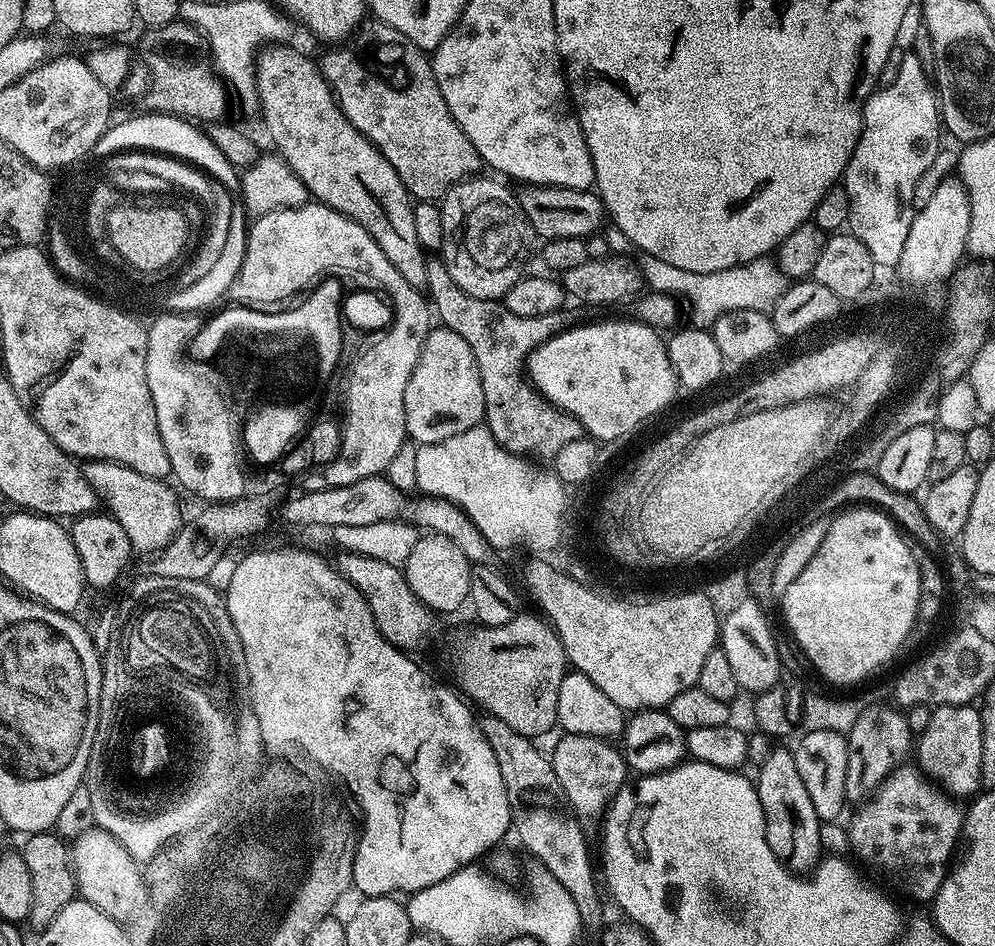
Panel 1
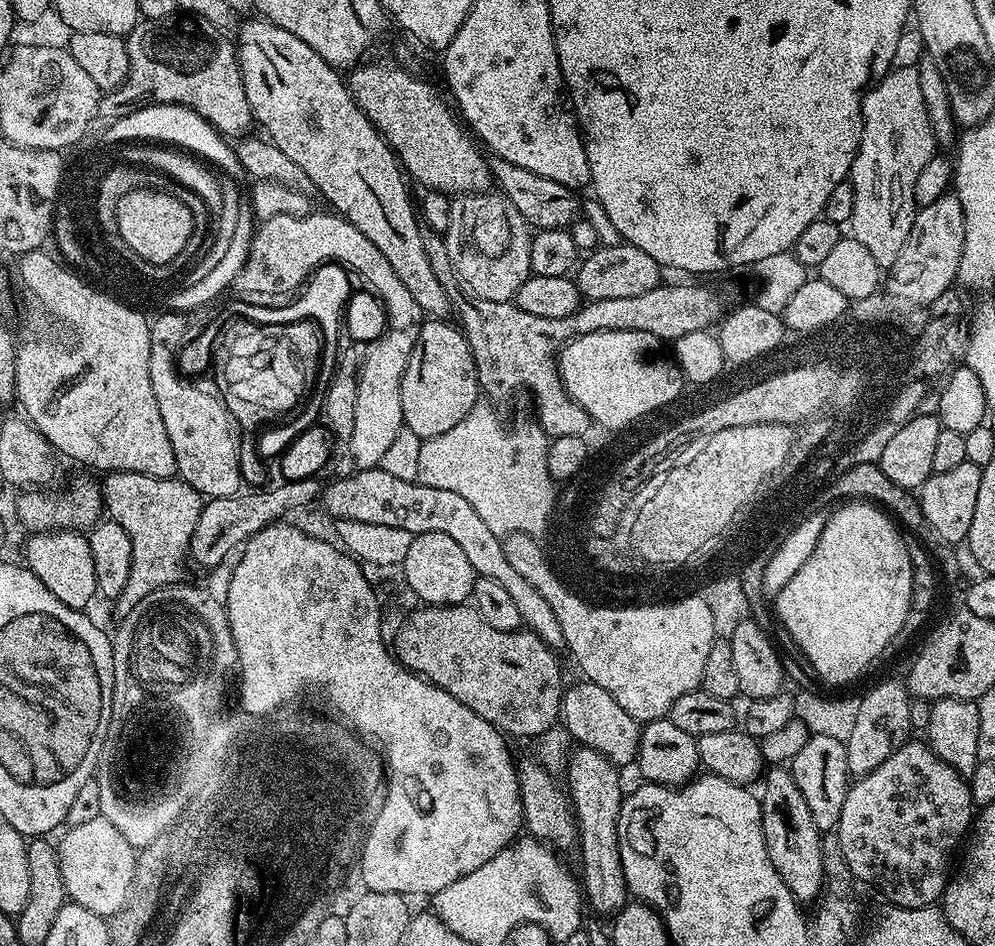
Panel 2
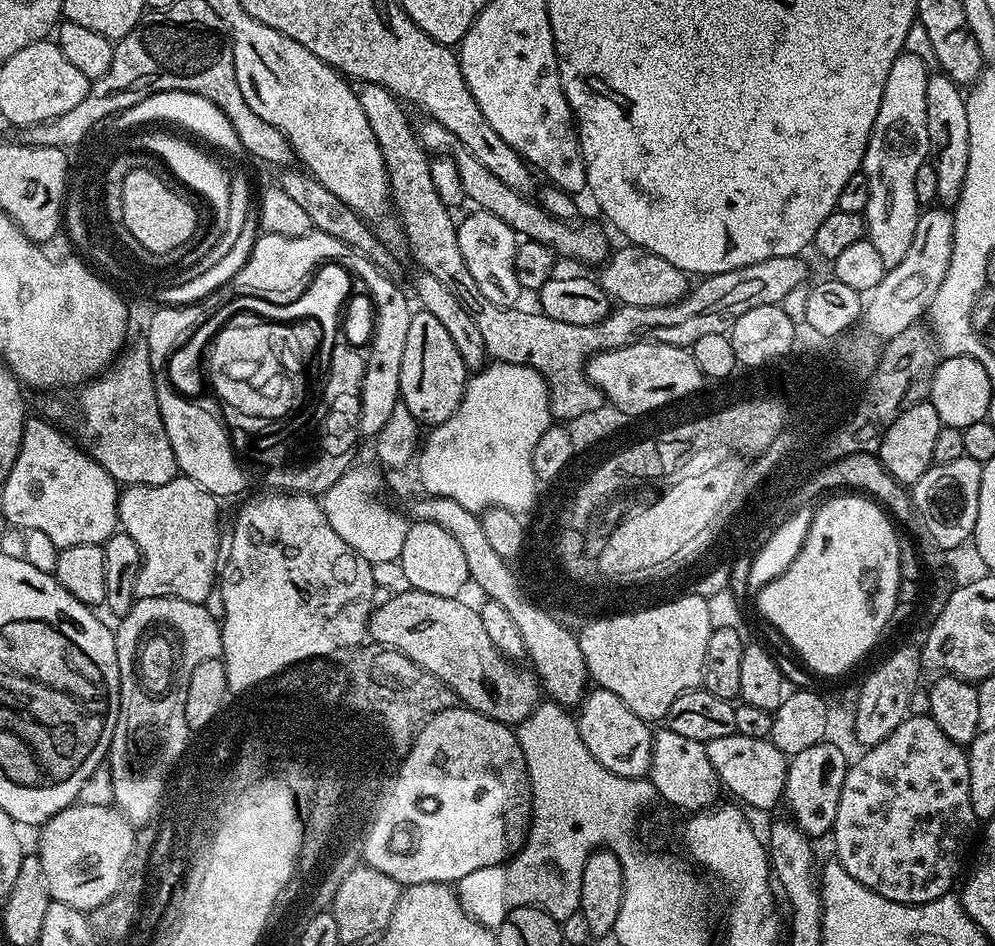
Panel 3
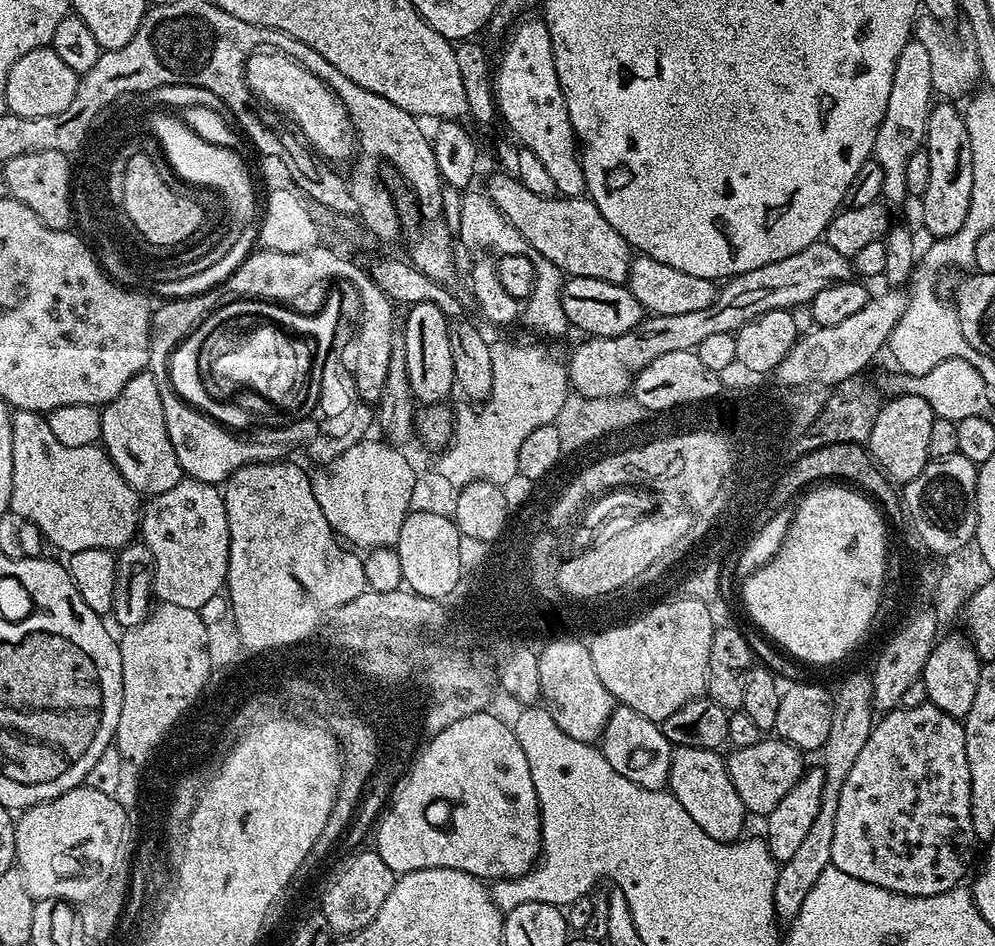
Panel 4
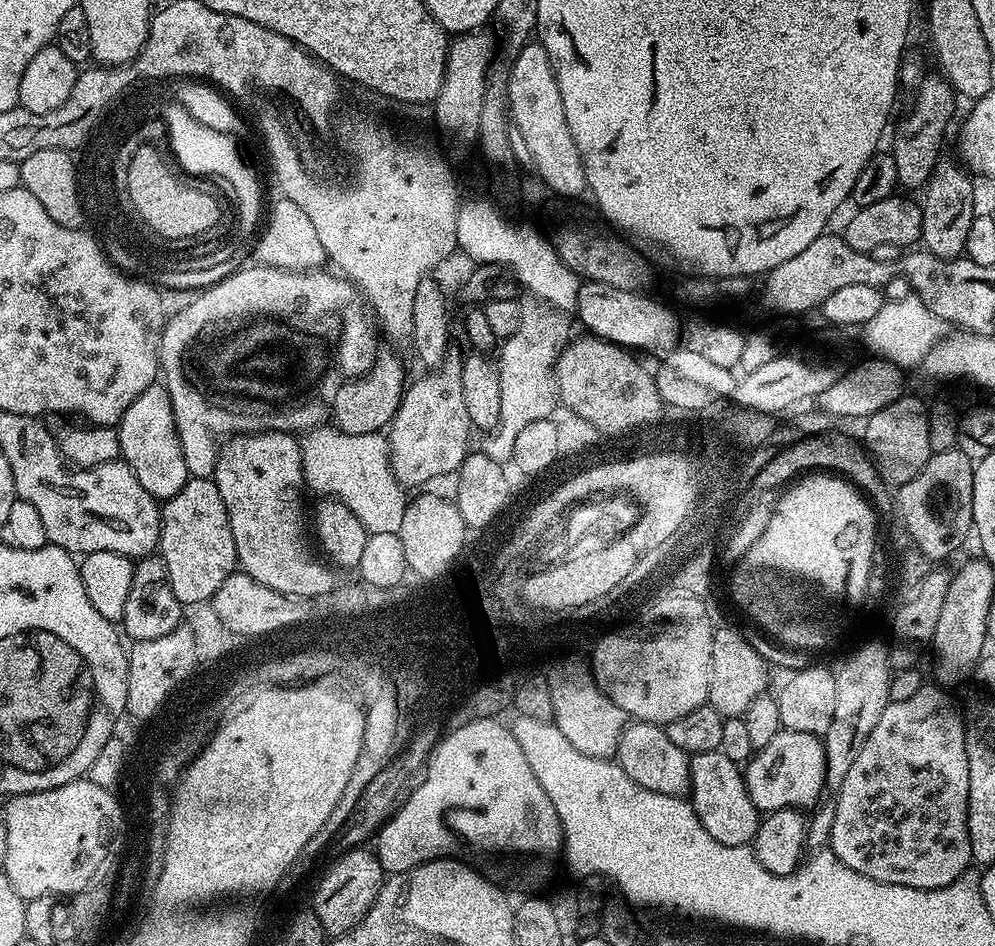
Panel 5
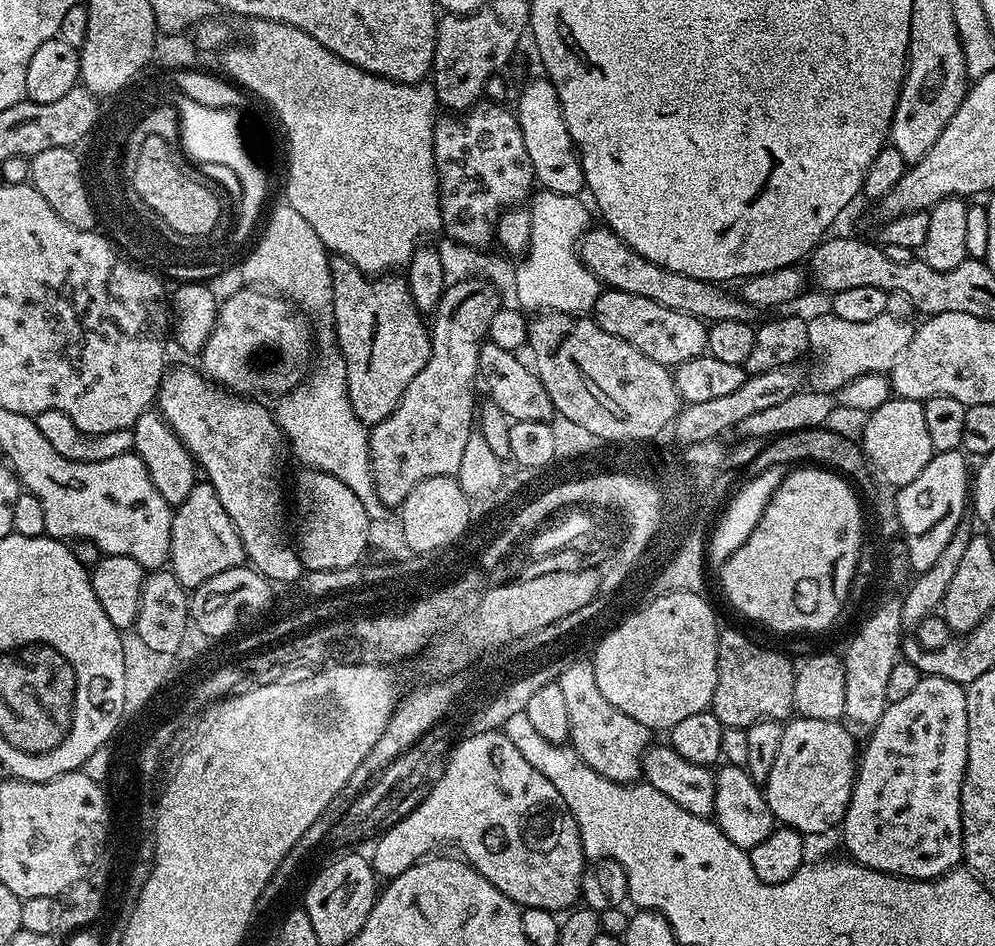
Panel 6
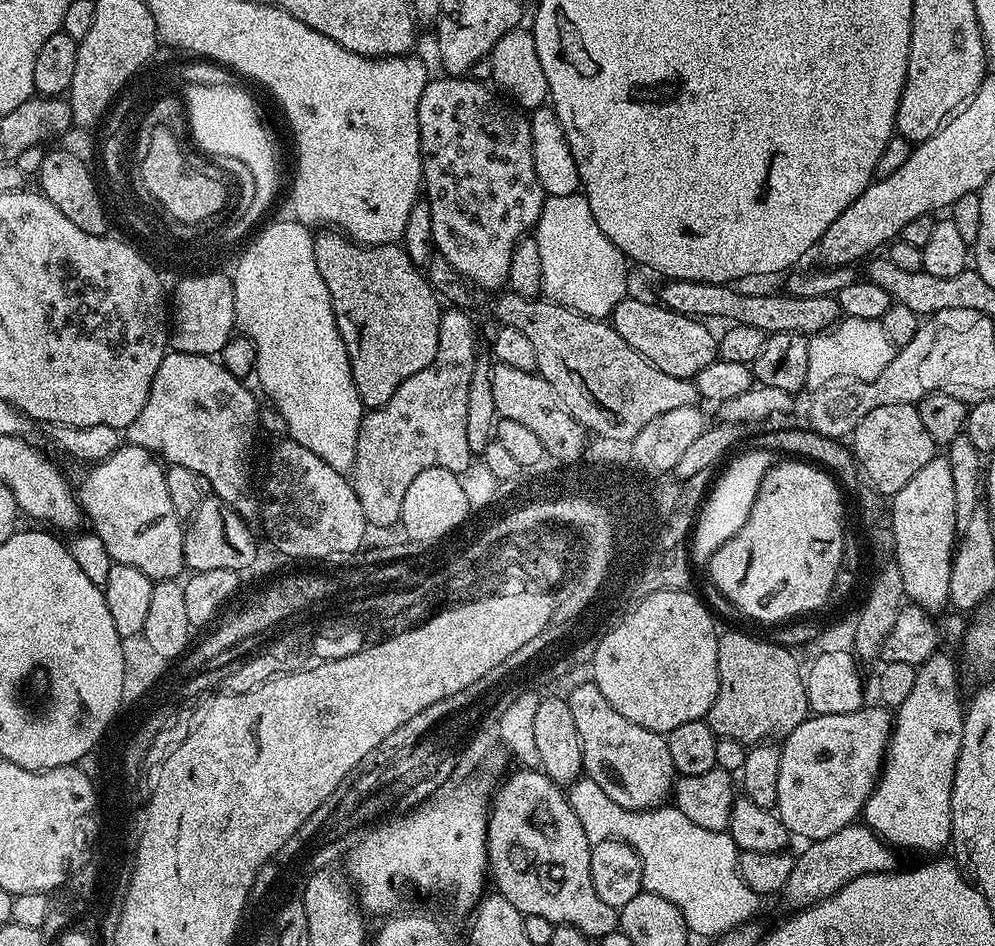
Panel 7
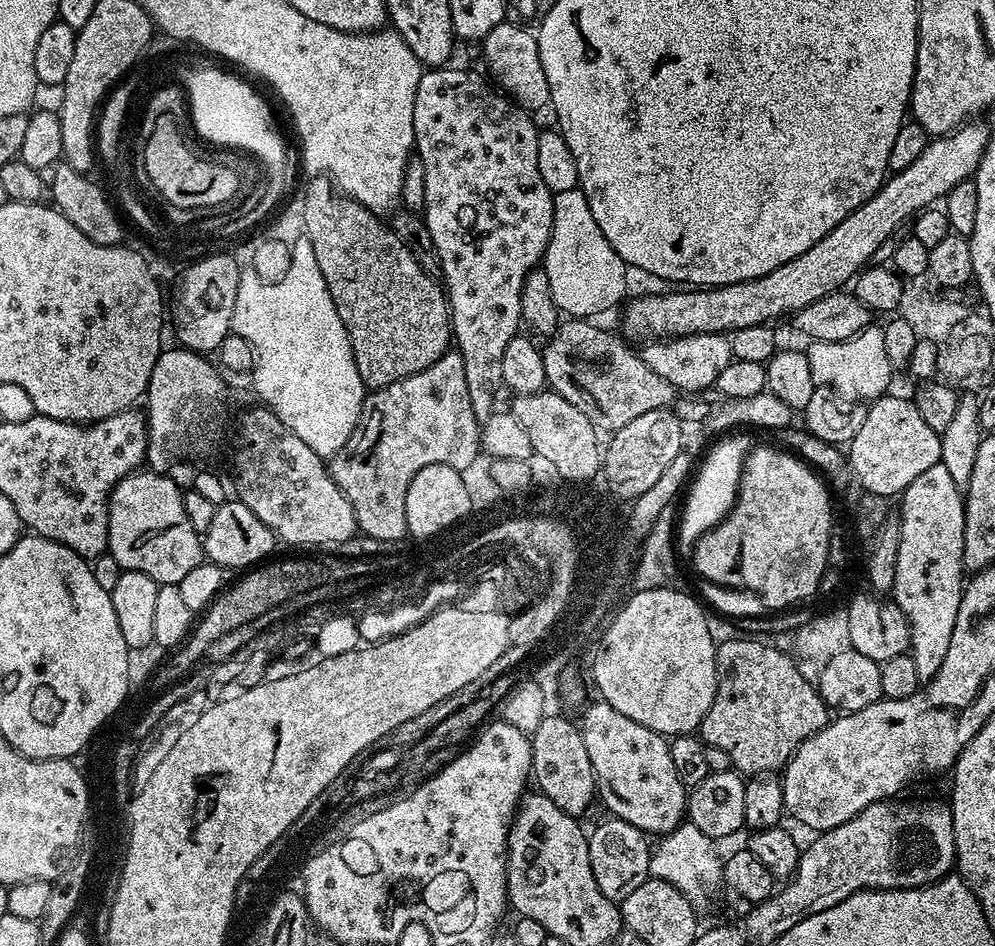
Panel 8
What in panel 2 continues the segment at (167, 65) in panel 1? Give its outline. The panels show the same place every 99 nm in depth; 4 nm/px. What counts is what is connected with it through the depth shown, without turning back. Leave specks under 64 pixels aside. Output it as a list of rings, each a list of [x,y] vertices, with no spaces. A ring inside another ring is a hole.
[[[177,14],[161,20],[141,19],[126,37],[130,58],[128,79],[122,87],[101,95],[99,115],[119,118],[146,104],[181,104],[209,120],[225,138],[249,135],[254,128],[254,117],[242,82],[238,52],[233,41],[231,44],[223,34],[219,27],[200,16]]]

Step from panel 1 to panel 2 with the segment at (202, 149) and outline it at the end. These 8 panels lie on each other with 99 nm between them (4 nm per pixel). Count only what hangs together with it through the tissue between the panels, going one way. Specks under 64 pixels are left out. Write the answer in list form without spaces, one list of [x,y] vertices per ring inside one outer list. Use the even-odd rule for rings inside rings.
[[[146,104],[142,108],[135,108],[127,116],[113,119],[112,124],[104,132],[104,144],[123,146],[129,142],[155,141],[164,146],[175,146],[217,169],[222,167],[222,146],[238,158],[235,147],[207,120],[197,114],[193,108],[181,104]]]

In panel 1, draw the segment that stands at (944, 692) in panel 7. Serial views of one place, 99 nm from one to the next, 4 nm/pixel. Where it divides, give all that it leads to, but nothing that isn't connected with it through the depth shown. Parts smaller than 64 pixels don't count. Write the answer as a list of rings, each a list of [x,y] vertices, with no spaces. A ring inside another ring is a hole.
[[[908,767],[896,768],[884,781],[874,799],[857,811],[861,812],[850,823],[848,839],[851,851],[856,851],[874,871],[881,872],[898,891],[905,892],[912,900],[931,902],[935,900],[945,876],[948,875],[950,861],[961,843],[964,812],[956,805],[959,803],[944,795],[922,772],[915,767]]]

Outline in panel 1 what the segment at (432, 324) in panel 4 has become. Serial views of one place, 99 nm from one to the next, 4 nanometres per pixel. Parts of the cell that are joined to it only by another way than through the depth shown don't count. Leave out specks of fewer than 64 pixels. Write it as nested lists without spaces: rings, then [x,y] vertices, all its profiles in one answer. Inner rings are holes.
[[[443,326],[433,327],[420,351],[418,362],[414,366],[414,374],[406,386],[404,413],[408,436],[417,445],[437,444],[446,438],[454,438],[466,430],[477,427],[484,418],[484,399],[482,398],[482,378],[478,378],[478,362],[474,362],[474,354],[466,341],[454,330]]]

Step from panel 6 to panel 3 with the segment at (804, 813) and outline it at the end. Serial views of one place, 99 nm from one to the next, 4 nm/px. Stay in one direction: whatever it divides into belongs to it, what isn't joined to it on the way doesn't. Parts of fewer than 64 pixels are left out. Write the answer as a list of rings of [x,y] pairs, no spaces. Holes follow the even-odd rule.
[[[730,734],[726,738],[714,738],[708,744],[704,745],[706,754],[710,754],[710,766],[714,766],[714,774],[718,774],[721,785],[735,798],[741,805],[752,808],[772,808],[777,803],[781,803],[786,778],[788,777],[789,757],[784,755],[778,746],[774,746],[771,739],[763,740],[762,738],[746,738],[746,734]]]

